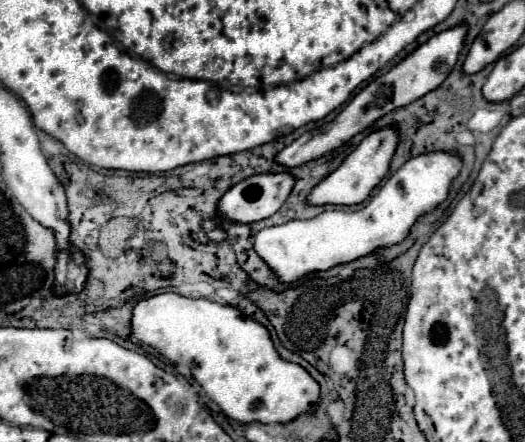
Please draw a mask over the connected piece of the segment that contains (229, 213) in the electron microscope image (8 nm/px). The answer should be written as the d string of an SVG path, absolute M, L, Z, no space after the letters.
M287 172L251 176L251 178L243 180L243 182L235 184L229 192L223 194L223 198L221 198L219 204L217 204L217 212L219 212L219 216L223 216L225 220L239 222L239 224L251 224L251 222L269 218L269 216L273 216L273 214L283 206L283 202L287 200L293 184L295 184L295 182L293 182L293 176L287 174Z

